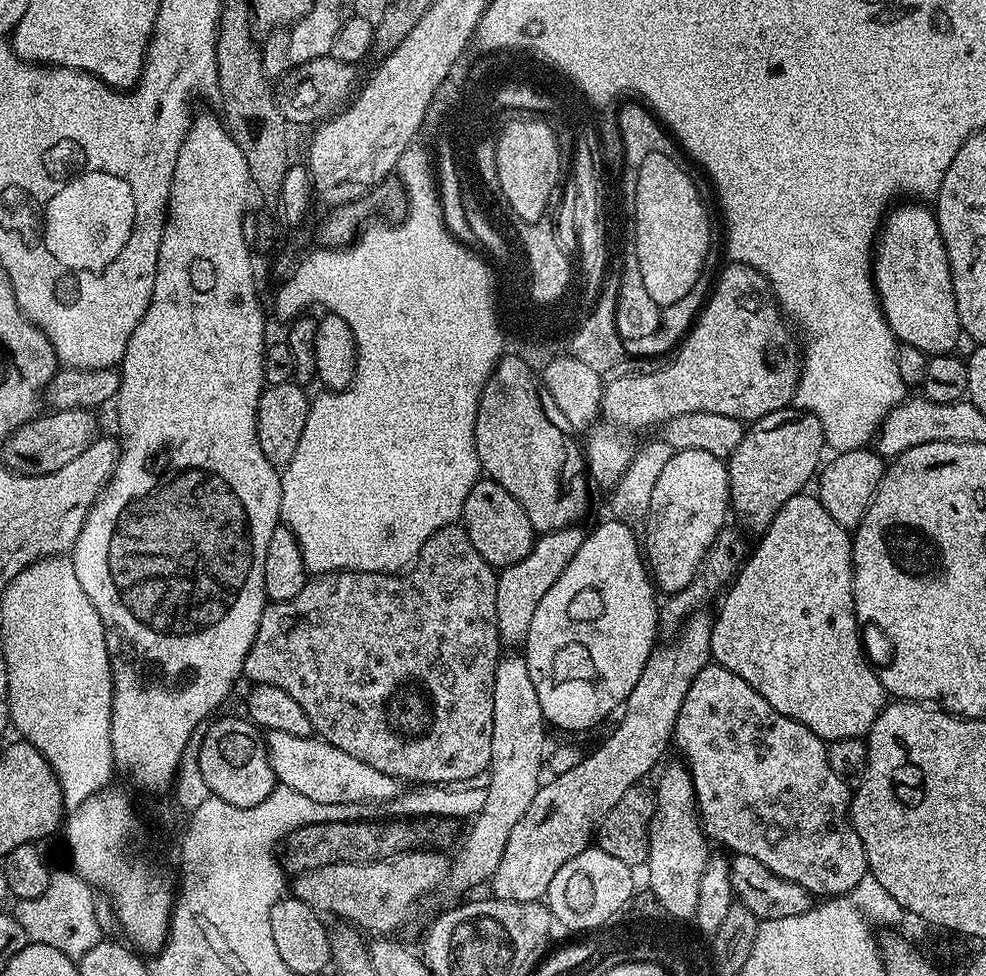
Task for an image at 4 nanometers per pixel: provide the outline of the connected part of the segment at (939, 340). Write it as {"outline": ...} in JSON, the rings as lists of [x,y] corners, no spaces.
{"outline":[[[920,202],[904,203],[908,204],[897,203],[882,221],[874,245],[872,280],[876,284],[880,308],[897,341],[918,346],[918,350],[922,350],[928,356],[942,356],[951,353],[955,349],[952,347],[962,340],[958,306],[954,302],[954,286],[950,278],[950,262],[946,258],[946,246],[938,230],[935,211],[931,207],[923,208],[920,205],[923,203]]]}

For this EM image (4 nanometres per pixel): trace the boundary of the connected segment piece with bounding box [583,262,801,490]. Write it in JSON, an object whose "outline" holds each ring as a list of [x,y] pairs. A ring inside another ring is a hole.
{"outline":[[[735,262],[727,266],[729,268],[721,270],[720,281],[711,289],[695,324],[675,349],[676,360],[669,359],[665,368],[656,368],[653,372],[616,376],[609,384],[607,381],[603,385],[600,416],[609,428],[605,432],[589,431],[588,444],[586,440],[583,445],[586,472],[595,487],[597,484],[605,490],[615,488],[630,466],[634,453],[631,432],[640,432],[643,428],[655,429],[670,418],[678,418],[678,414],[687,412],[726,414],[726,418],[751,422],[793,403],[796,383],[800,381],[801,361],[798,359],[797,349],[796,352],[792,349],[791,334],[784,329],[785,321],[782,319],[780,305],[776,303],[776,296],[772,293],[768,280],[758,270]]]}

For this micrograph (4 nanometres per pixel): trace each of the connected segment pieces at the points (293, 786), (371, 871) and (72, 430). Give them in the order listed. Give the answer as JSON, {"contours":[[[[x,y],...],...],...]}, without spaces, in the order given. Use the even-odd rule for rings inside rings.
{"contours":[[[[274,730],[267,733],[266,743],[270,766],[277,781],[290,786],[290,790],[298,790],[298,794],[311,798],[313,802],[369,804],[394,798],[402,790],[401,781],[390,774],[382,774],[382,770],[374,770],[374,766],[350,758],[346,750],[338,750],[338,746],[327,744],[315,735],[299,736],[286,734],[286,730]]],[[[417,850],[415,852],[402,852],[399,856],[387,860],[375,860],[374,862],[362,862],[361,864],[331,864],[322,866],[318,870],[306,870],[295,873],[290,880],[290,892],[293,897],[306,906],[310,906],[315,912],[327,914],[333,912],[341,916],[341,921],[372,934],[392,934],[396,927],[412,912],[412,907],[423,896],[428,896],[440,883],[447,881],[450,876],[449,857],[443,856],[440,850]]],[[[86,408],[74,410],[55,410],[37,415],[35,420],[20,425],[10,433],[8,439],[3,441],[4,460],[3,467],[11,468],[14,472],[21,472],[27,476],[38,474],[50,474],[62,470],[69,462],[74,462],[82,450],[86,450],[92,444],[96,432],[96,420],[91,411]],[[96,432],[96,433],[95,433]]]]}

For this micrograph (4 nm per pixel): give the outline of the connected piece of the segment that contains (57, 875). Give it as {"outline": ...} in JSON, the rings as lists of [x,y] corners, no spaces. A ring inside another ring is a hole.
{"outline":[[[52,872],[50,882],[38,898],[16,900],[14,915],[18,926],[26,930],[29,941],[42,946],[54,946],[54,950],[62,950],[62,954],[78,958],[86,954],[90,946],[94,946],[102,938],[96,915],[92,909],[93,897],[88,897],[90,886],[77,872]]]}

